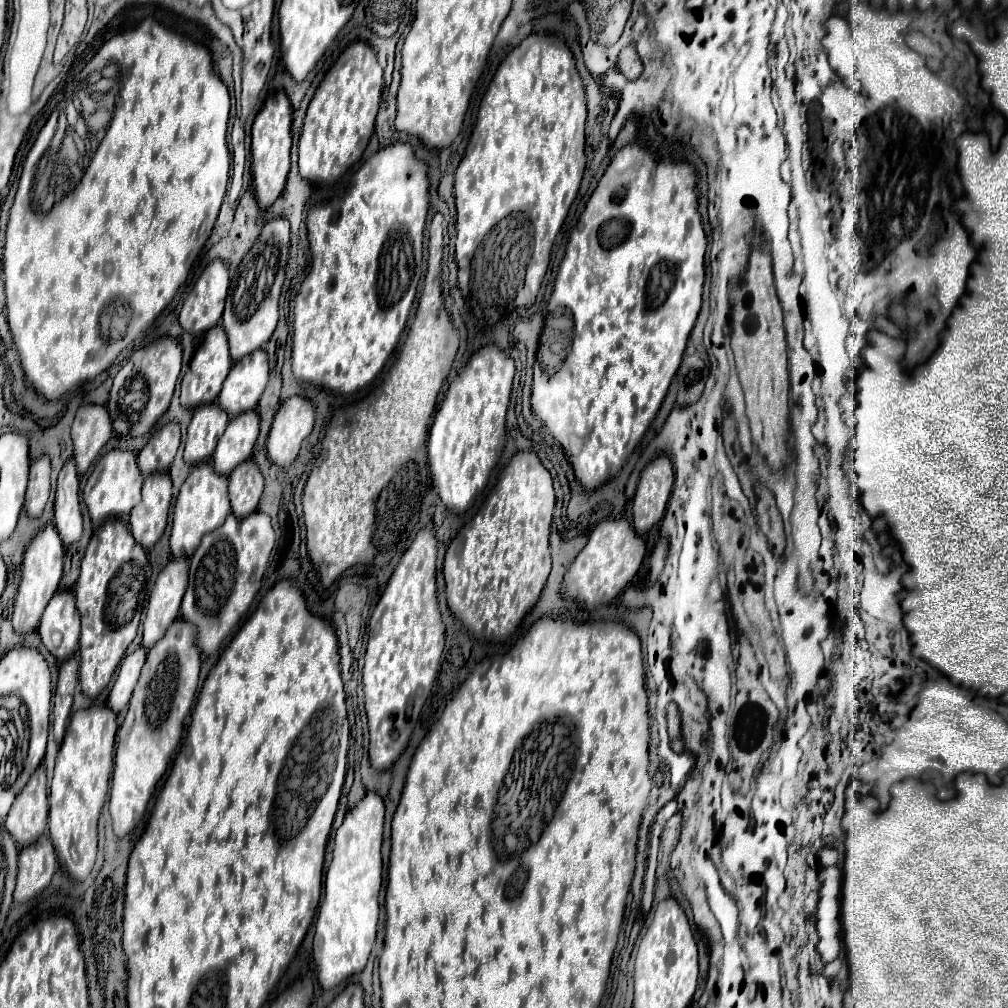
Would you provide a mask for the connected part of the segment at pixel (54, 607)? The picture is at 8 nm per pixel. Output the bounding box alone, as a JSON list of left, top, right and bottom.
[38,590,80,660]

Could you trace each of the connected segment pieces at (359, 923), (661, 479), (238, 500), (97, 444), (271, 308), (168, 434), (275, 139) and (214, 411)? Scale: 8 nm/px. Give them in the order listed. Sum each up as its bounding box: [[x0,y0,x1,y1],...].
[[314,792,384,990],[632,456,674,534],[228,458,264,518],[72,404,112,474],[222,268,286,360],[138,422,180,476],[252,90,292,208],[184,404,228,466]]

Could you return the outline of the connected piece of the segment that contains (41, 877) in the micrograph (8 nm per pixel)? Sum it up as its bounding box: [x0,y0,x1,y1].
[14,834,56,902]

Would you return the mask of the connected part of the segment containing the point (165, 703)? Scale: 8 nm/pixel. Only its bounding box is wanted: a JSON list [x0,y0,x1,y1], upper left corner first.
[110,618,200,836]

